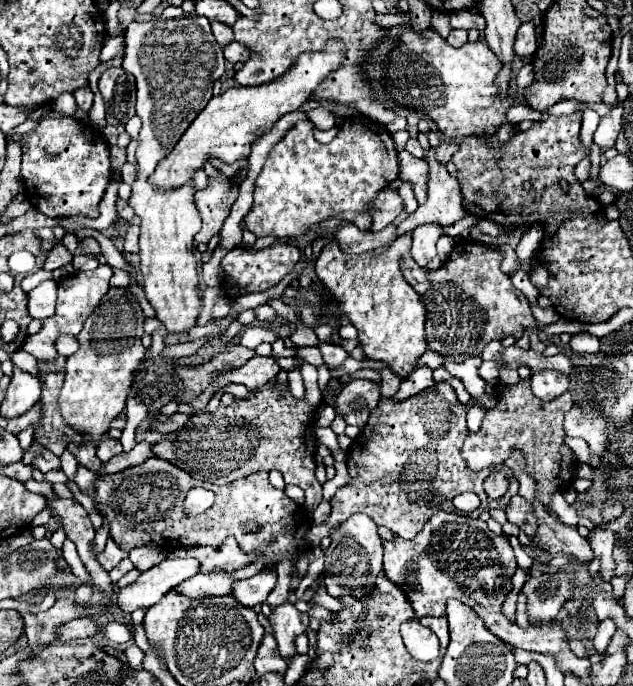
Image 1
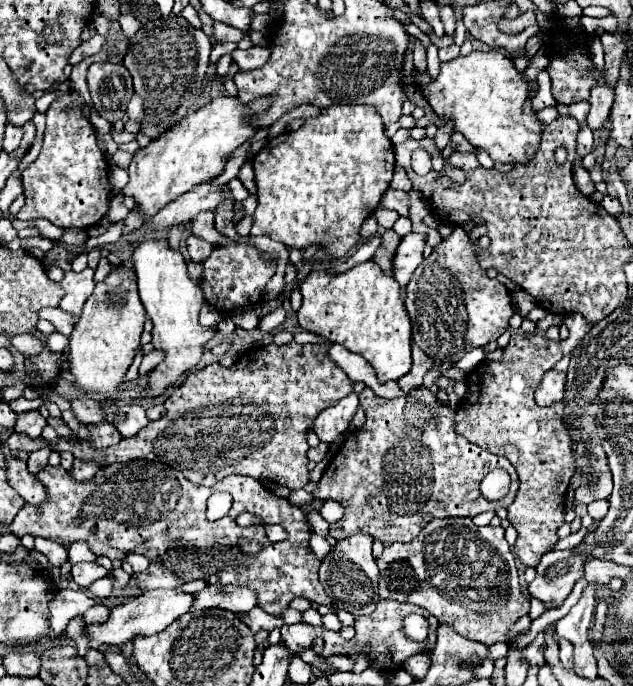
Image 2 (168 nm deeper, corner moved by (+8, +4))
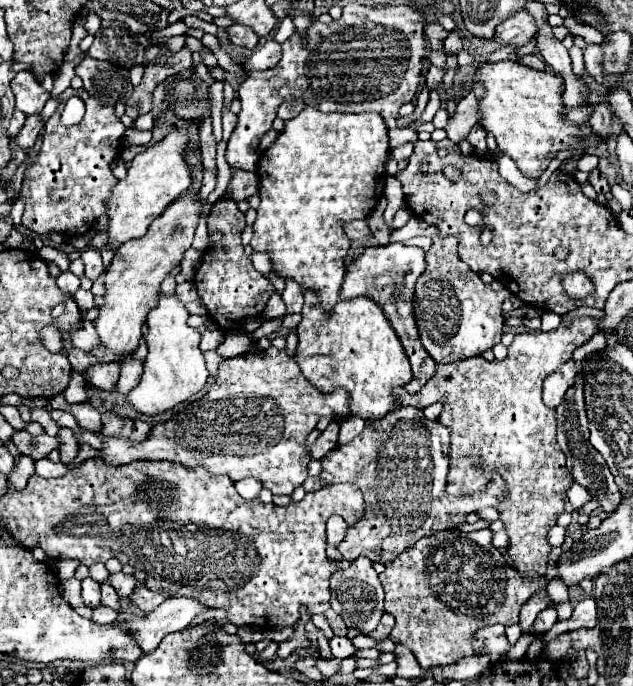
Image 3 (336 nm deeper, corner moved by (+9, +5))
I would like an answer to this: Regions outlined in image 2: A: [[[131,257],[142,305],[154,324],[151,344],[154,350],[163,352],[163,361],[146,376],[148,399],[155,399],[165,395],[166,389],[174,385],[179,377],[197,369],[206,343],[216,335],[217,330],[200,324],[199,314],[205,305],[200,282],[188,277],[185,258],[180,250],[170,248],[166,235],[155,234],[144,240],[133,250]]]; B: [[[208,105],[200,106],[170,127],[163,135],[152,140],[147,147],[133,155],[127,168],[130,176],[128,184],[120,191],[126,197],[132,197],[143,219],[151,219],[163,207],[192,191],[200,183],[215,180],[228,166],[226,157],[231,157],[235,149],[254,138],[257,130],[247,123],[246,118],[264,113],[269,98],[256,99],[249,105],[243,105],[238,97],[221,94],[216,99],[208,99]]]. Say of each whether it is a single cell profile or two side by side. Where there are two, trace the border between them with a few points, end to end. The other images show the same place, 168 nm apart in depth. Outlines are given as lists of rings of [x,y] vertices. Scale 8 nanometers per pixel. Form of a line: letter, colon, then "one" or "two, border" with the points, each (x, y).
A: one
B: one

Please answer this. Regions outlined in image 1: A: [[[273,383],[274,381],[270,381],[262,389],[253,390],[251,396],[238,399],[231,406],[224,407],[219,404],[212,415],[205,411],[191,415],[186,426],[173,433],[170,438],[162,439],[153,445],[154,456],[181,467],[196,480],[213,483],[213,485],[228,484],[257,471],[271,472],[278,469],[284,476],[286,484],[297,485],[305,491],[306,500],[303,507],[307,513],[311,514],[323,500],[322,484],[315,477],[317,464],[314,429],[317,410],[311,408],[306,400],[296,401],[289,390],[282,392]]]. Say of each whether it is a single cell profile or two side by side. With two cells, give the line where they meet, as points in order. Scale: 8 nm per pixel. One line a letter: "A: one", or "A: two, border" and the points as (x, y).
A: one

